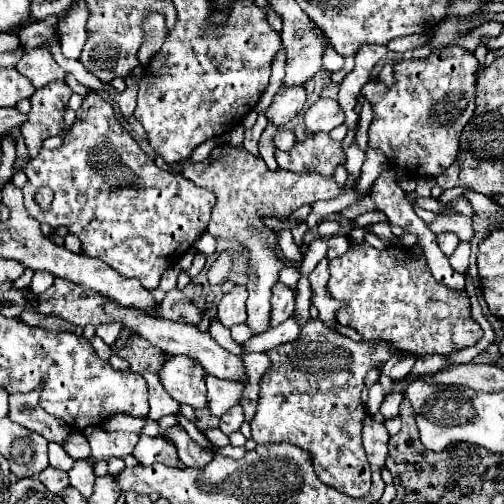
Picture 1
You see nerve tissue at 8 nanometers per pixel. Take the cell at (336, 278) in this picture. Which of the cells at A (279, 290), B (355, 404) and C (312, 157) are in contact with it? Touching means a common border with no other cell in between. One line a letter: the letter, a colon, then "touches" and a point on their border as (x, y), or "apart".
A: apart
B: touches (382, 342)
C: apart

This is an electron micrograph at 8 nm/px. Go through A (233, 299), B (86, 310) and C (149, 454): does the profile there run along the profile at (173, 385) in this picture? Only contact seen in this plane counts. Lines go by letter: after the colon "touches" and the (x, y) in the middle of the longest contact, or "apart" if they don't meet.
A: apart
B: apart
C: apart

